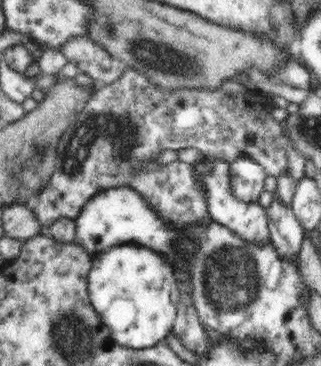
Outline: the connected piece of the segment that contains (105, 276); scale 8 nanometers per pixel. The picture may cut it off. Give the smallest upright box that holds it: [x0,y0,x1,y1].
[88,243,181,350]

